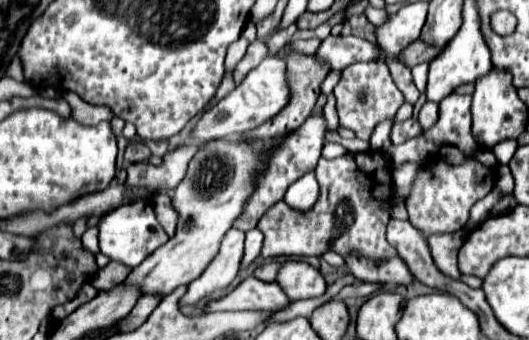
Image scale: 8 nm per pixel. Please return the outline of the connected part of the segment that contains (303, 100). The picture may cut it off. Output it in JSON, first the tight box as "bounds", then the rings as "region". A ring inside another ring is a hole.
{"bounds":[243,53,329,139],"region":[[[289,53],[285,63],[287,63],[287,69],[289,69],[289,85],[291,85],[291,101],[289,101],[289,105],[279,115],[269,119],[265,125],[261,125],[261,127],[257,127],[253,131],[247,131],[243,137],[247,137],[247,139],[271,139],[275,135],[295,131],[311,115],[313,105],[315,105],[315,101],[319,97],[319,91],[321,91],[319,87],[327,77],[329,67],[325,67],[325,63],[317,63],[315,55],[303,55],[303,53]]]}

